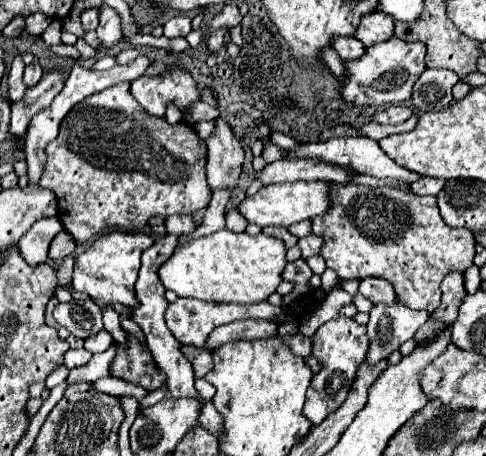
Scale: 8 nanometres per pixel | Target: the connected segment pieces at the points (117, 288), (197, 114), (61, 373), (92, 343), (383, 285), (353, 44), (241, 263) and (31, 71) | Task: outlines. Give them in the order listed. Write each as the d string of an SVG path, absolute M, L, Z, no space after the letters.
M108 232L102 234L86 252L76 256L72 284L78 292L84 292L96 300L106 304L124 304L132 306L138 304L134 296L134 280L138 278L140 258L146 248L154 244L154 238L142 232Z
M199 101L189 109L189 114L195 123L215 120L219 117L220 112L215 107L211 106L210 104Z
M58 366L58 368L46 378L46 388L54 388L56 384L64 382L66 376L68 376L68 368L66 368L66 366Z
M102 330L102 332L98 332L96 336L92 336L92 338L84 340L84 348L86 348L88 352L92 352L92 354L98 354L98 352L108 350L108 348L112 346L112 342L114 342L114 340L112 340L110 332Z
M380 278L362 280L358 292L374 304L380 304L380 302L382 304L396 304L396 292L394 292L392 284L386 280L380 280Z
M334 38L334 50L342 60L358 60L358 56L364 56L366 46L356 38Z
M228 228L214 232L210 236L202 236L198 240L188 242L186 246L178 248L158 270L158 276L166 290L176 292L178 296L198 298L206 302L236 302L236 304L256 304L268 300L270 294L276 292L278 284L282 282L282 270L286 266L286 246L280 238L264 236L262 232L250 236L248 232L232 232Z
M28 64L26 66L26 70L24 70L24 84L30 88L30 86L36 86L38 82L40 82L40 78L42 78L42 66L40 64Z

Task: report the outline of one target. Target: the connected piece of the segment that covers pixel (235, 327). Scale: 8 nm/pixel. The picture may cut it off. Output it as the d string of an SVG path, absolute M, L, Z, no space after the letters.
M238 320L226 326L218 326L206 340L208 350L216 350L226 342L234 340L256 340L256 338L270 338L274 336L278 326L274 322L258 322L258 320Z

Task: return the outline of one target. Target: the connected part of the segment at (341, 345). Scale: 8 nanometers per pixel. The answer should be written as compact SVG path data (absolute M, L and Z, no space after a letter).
M338 314L324 326L316 330L312 336L312 356L320 362L320 372L312 376L312 384L306 392L306 404L304 404L304 416L312 424L320 424L330 412L334 412L342 400L346 400L350 392L350 384L358 372L358 364L364 362L368 350L368 336L366 326L360 326L354 318L346 318Z

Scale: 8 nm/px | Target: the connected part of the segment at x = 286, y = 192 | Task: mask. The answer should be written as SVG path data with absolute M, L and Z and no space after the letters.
M314 180L314 182L286 182L286 184L270 184L256 192L254 198L244 198L238 210L246 216L248 222L256 222L258 226L290 226L314 216L328 212L330 208L330 192L336 184Z

